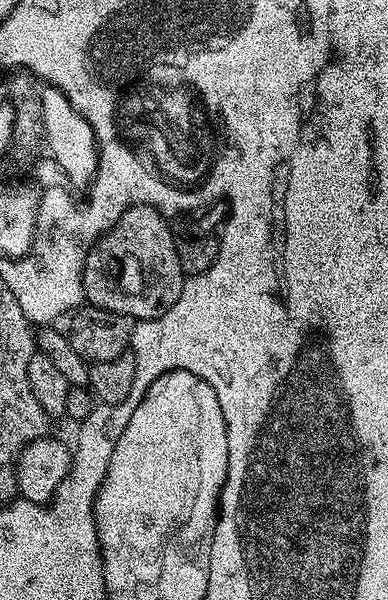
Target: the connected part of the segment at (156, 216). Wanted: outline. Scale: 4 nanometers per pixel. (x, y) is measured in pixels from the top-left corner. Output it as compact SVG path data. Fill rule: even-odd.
M133 205L113 224L112 229L89 249L83 267L81 286L85 301L106 314L122 313L137 321L149 321L163 315L171 303L186 292L187 275L181 270L175 239L166 214L155 207Z

